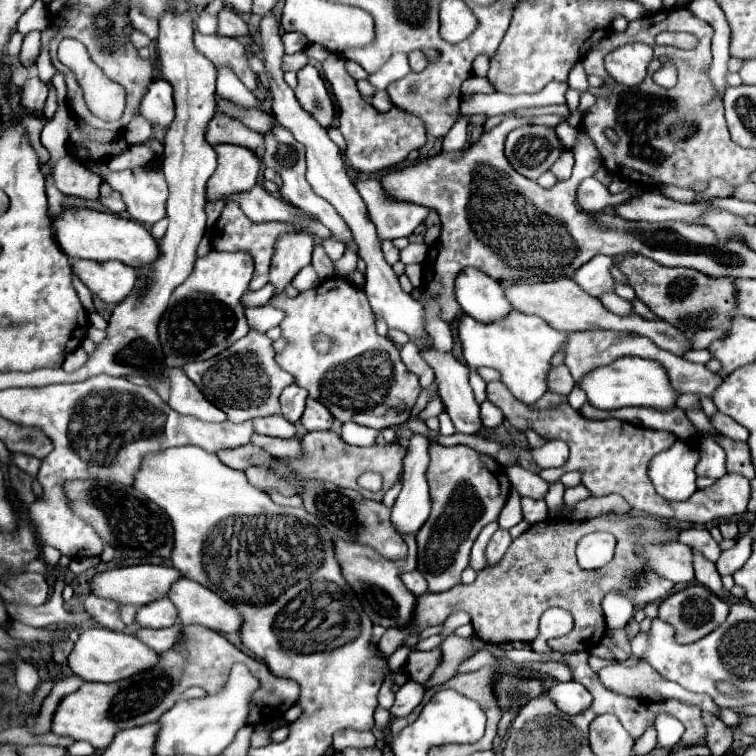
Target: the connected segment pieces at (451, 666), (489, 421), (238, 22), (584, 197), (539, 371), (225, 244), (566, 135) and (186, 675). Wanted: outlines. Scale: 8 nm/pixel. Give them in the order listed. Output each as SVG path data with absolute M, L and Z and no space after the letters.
M455 635L447 637L447 639L443 641L441 651L443 651L443 661L441 661L437 673L433 673L431 681L429 681L429 683L423 683L425 689L431 689L431 687L435 687L435 685L445 683L449 677L455 675L457 667L459 667L462 662L474 655L469 638L455 637Z
M483 401L481 403L481 421L487 429L493 429L493 427L499 427L503 423L503 413L501 409L497 409L491 401Z
M225 7L219 13L219 35L227 35L227 37L251 37L247 23L231 7Z
M589 177L589 179L585 179L579 185L579 189L577 189L577 201L579 201L579 205L581 205L583 211L597 213L597 211L603 211L607 205L617 205L628 200L639 189L638 185L630 183L624 192L612 195L607 191L607 187L601 185L595 177Z
M513 311L501 323L489 323L489 325L479 323L469 315L463 315L459 319L457 331L469 369L479 369L479 367L497 369L501 373L501 381L509 387L509 391L527 405L535 403L549 391L547 375L551 369L551 357L557 351L561 351L567 341L565 333L551 329L551 325L545 323L541 317L525 315L519 311Z
M227 203L219 221L215 223L213 231L211 231L211 245L217 251L247 251L251 253L253 261L255 261L255 273L253 273L253 281L249 285L251 291L261 289L263 285L267 285L267 273L269 273L271 265L271 257L275 253L275 243L279 235L285 233L297 233L301 229L293 229L293 225L281 225L279 221L267 221L267 223L253 223L249 221L245 213L239 209L237 203Z
M559 123L559 125L555 127L555 131L557 131L557 135L559 135L559 139L561 139L561 143L563 143L565 149L571 149L571 147L575 145L575 139L577 139L579 129L571 127L569 123Z
M189 625L183 629L183 633L185 637L181 645L177 649L163 653L161 665L143 675L141 687L139 675L135 675L117 683L83 683L75 693L65 695L53 713L51 731L55 735L67 735L75 741L87 741L95 749L105 749L113 741L117 731L157 721L165 711L169 711L179 701L185 689L201 687L207 693L217 693L221 685L227 681L231 665L235 663L247 665L249 671L261 681L255 707L269 707L273 711L283 713L285 709L295 705L299 697L299 685L295 681L275 677L261 661L239 651L221 633L209 631L201 625Z

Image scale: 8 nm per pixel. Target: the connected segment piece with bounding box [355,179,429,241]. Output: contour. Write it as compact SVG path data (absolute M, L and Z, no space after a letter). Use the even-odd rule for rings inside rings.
M367 179L367 181L355 181L357 191L361 193L369 217L377 227L379 237L385 239L397 239L397 237L409 237L419 223L425 221L429 215L427 207L413 205L413 203L403 203L403 201L393 201L383 189L383 185L377 179Z

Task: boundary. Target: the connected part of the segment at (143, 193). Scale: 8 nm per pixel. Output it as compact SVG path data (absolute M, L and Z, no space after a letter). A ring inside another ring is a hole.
M81 149L75 155L77 159L86 160L87 167L93 169L97 175L101 175L103 181L107 181L111 185L111 189L119 191L125 205L127 205L127 213L131 215L131 219L143 223L143 225L153 225L159 219L165 217L165 205L167 205L167 183L165 183L165 175L161 173L161 165L157 161L147 163L143 167L135 167L135 169L127 169L127 171L117 171L111 173L107 169L105 162L93 162L86 155L86 151Z

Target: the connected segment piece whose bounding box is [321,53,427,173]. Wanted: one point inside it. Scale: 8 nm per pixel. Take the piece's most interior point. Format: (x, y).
(375, 141)

